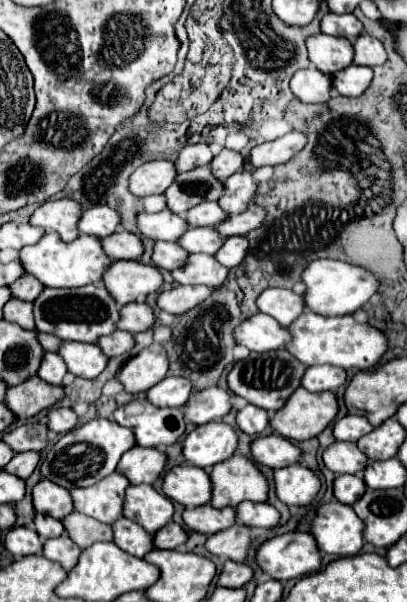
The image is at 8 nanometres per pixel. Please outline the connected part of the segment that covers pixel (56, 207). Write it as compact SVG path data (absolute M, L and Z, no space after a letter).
M59 199L59 201L47 201L41 207L37 207L29 223L35 227L43 227L47 233L55 231L65 243L69 243L79 235L77 231L79 217L81 217L81 205L77 201Z

